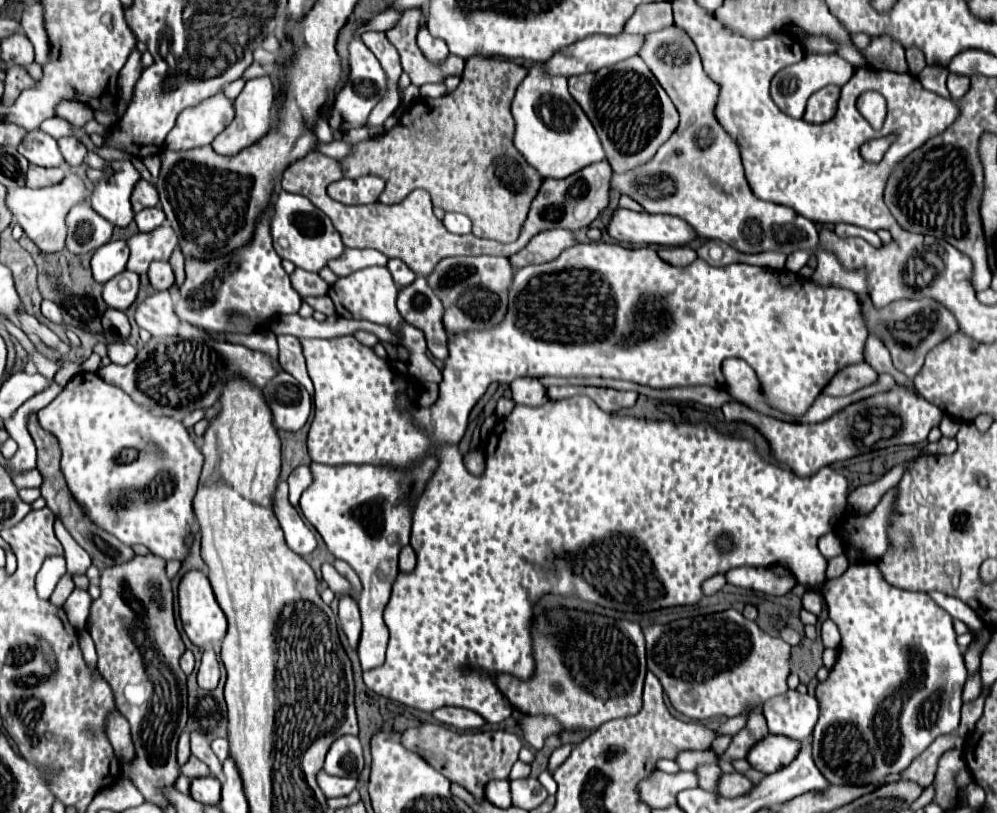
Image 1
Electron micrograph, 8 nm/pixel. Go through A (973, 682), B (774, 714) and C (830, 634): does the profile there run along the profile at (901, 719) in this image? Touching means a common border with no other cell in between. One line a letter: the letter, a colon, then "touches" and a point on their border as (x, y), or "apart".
A: touches (963, 689)
B: touches (818, 716)
C: touches (837, 629)

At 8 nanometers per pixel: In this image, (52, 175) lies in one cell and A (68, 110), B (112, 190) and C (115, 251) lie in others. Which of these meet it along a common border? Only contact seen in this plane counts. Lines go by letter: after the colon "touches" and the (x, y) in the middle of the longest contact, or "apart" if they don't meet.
A: apart
B: apart
C: apart

